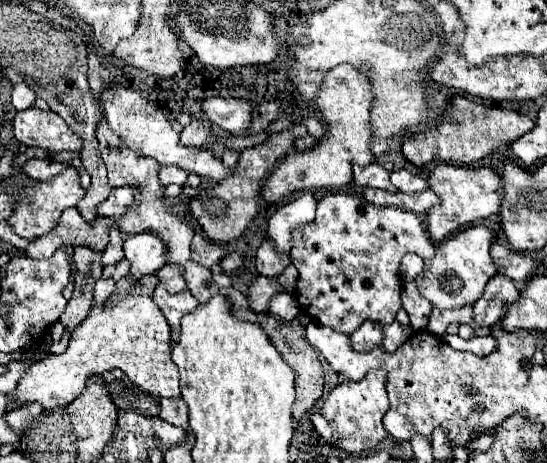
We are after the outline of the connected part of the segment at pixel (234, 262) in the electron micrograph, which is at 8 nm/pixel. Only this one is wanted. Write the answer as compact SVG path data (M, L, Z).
M231 252L231 254L223 256L223 260L219 260L219 268L223 272L231 272L231 270L241 268L241 266L243 266L243 258L239 254L235 254L235 252Z

